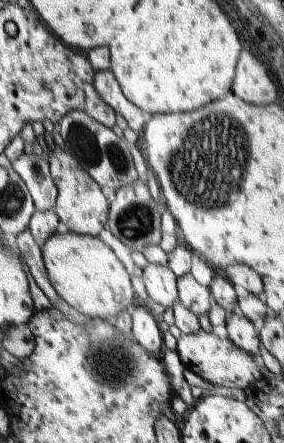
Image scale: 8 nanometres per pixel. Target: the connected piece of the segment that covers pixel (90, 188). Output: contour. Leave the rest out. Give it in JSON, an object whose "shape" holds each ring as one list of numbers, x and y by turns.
{"shape":[[54,148,49,152,49,170,57,189,56,206,53,208,64,229,80,234,80,236,99,236,104,228,108,228,108,212,110,206,106,196,92,176,80,168,80,164,62,148]]}

